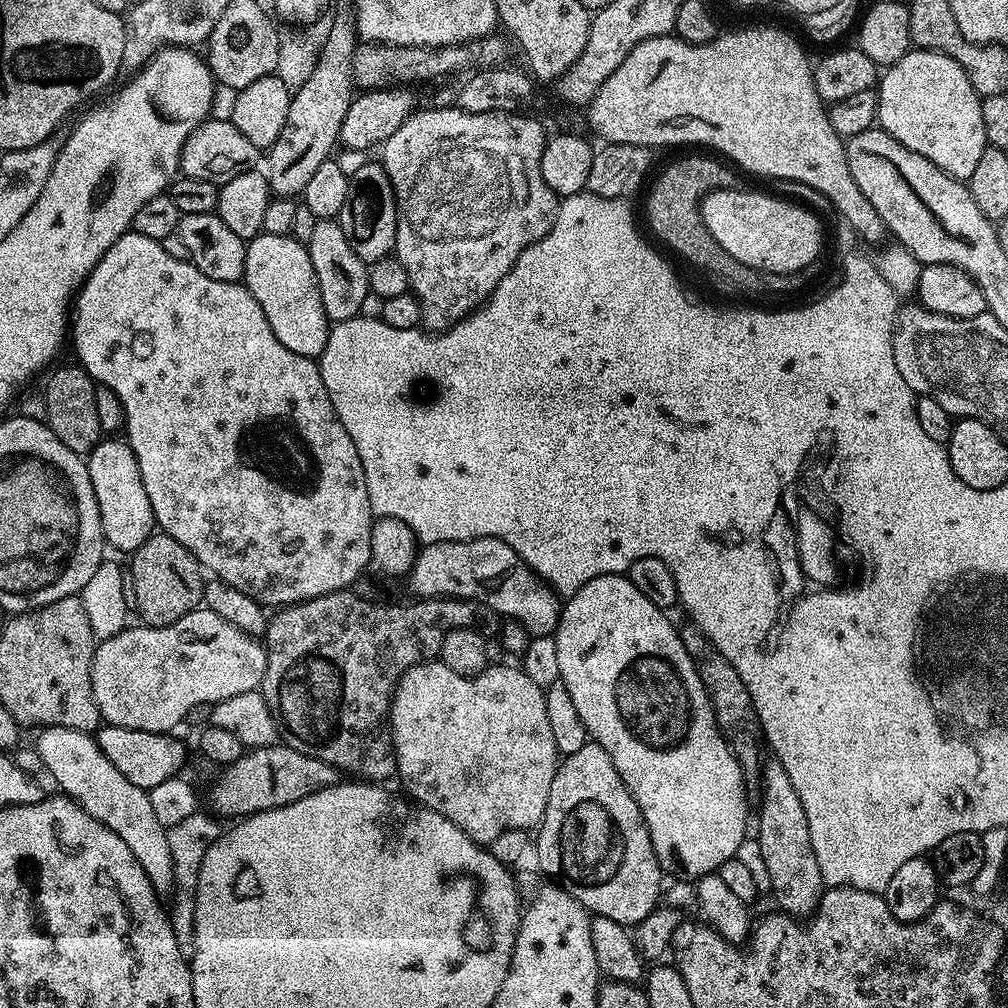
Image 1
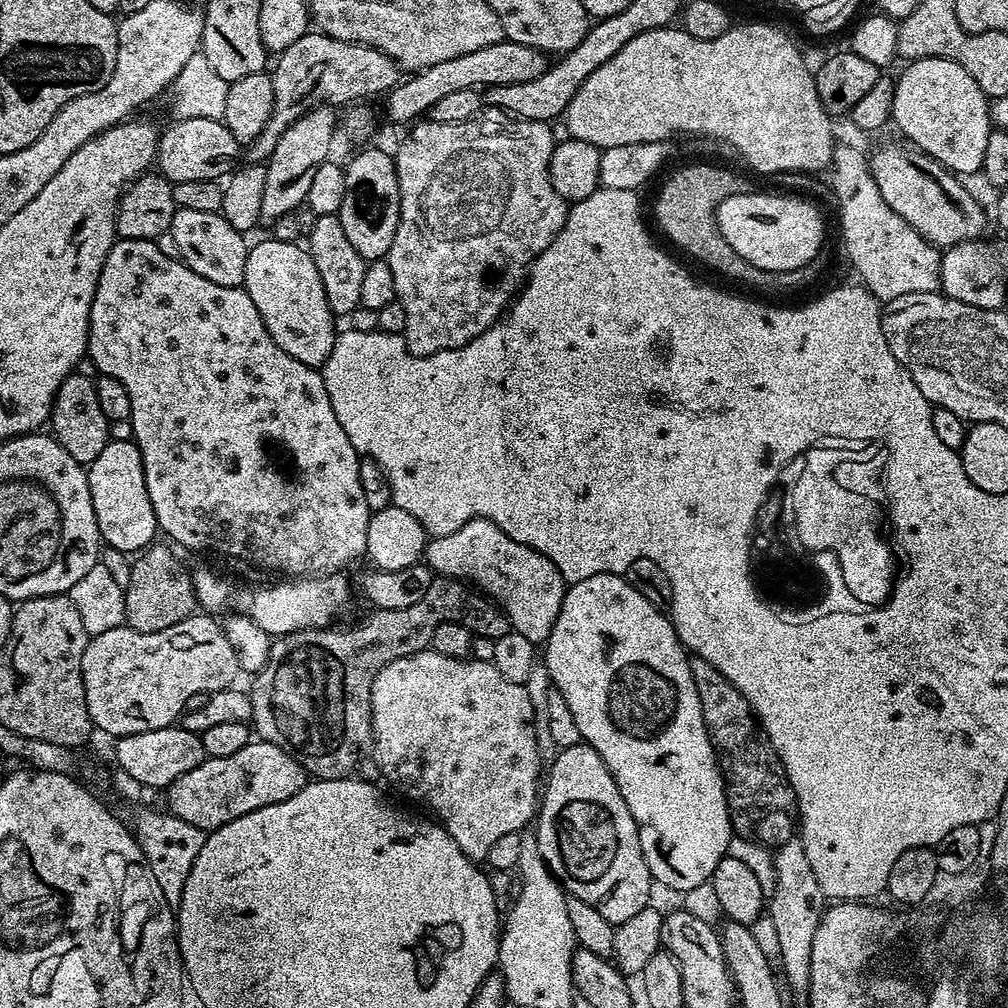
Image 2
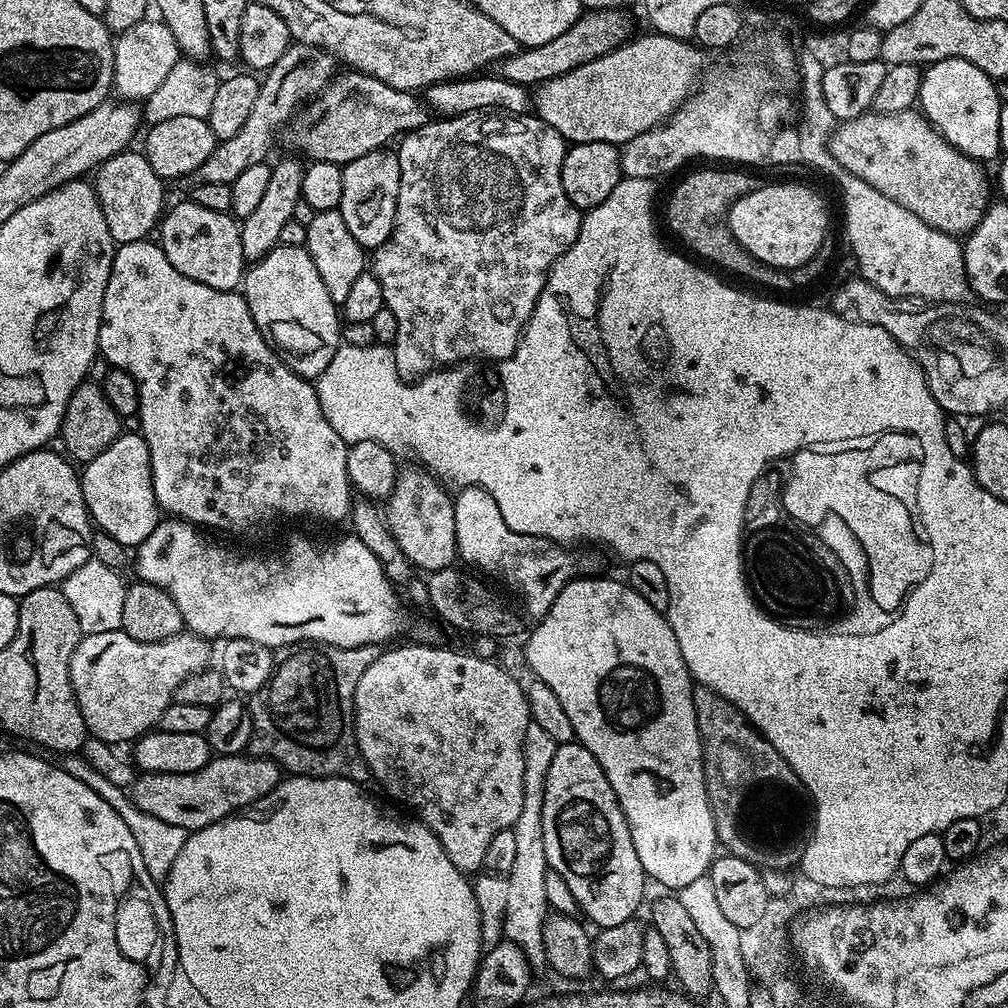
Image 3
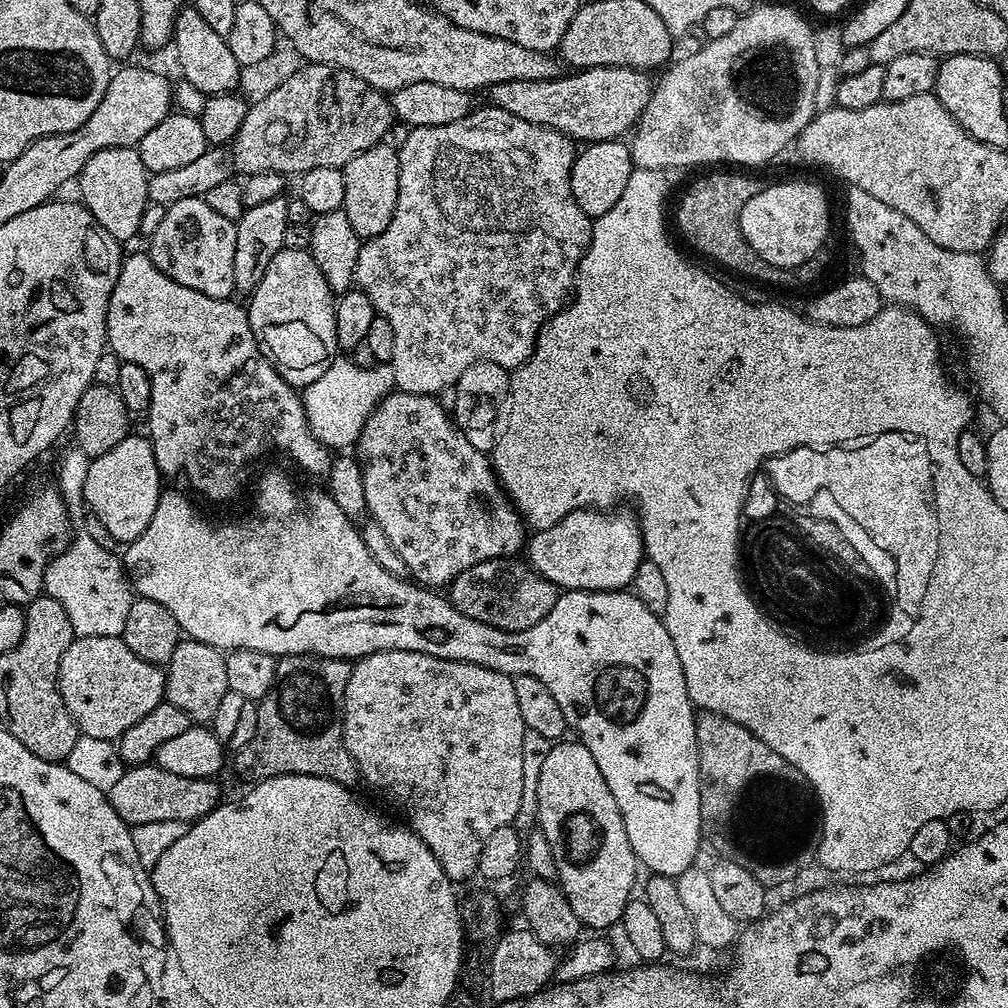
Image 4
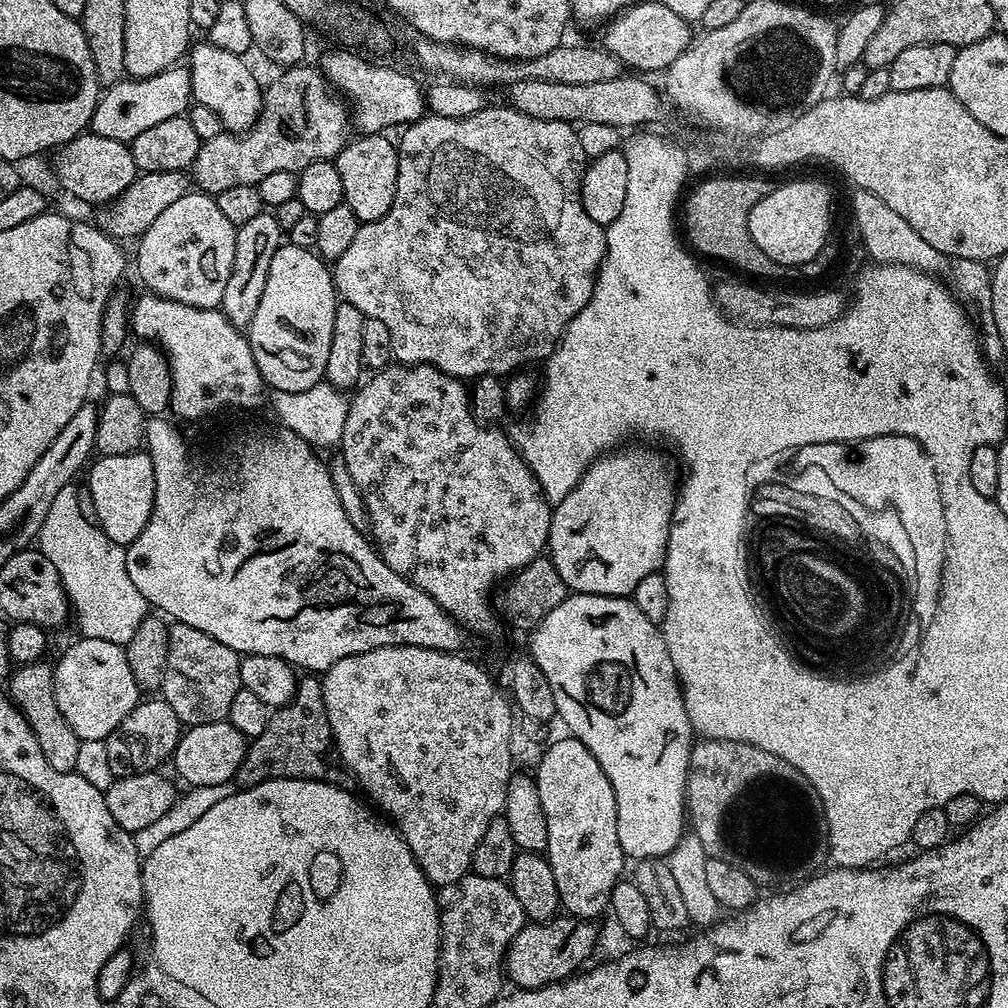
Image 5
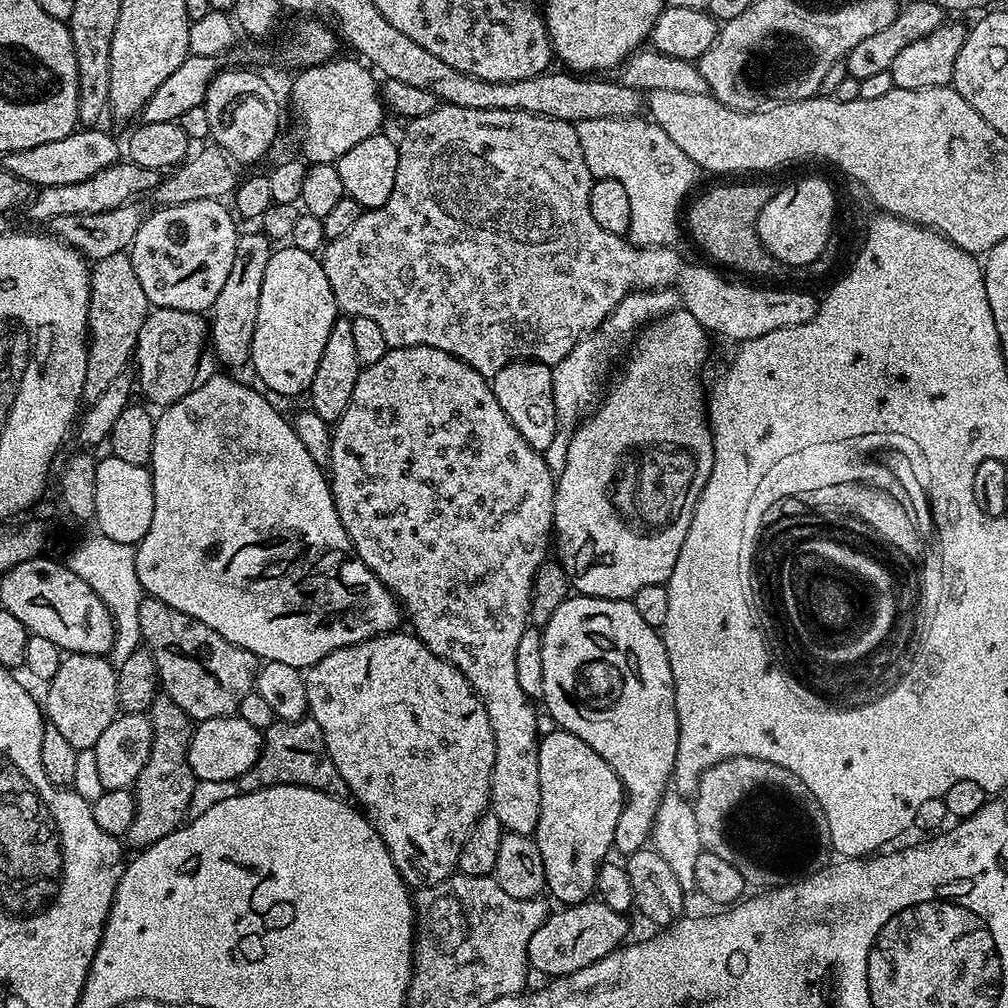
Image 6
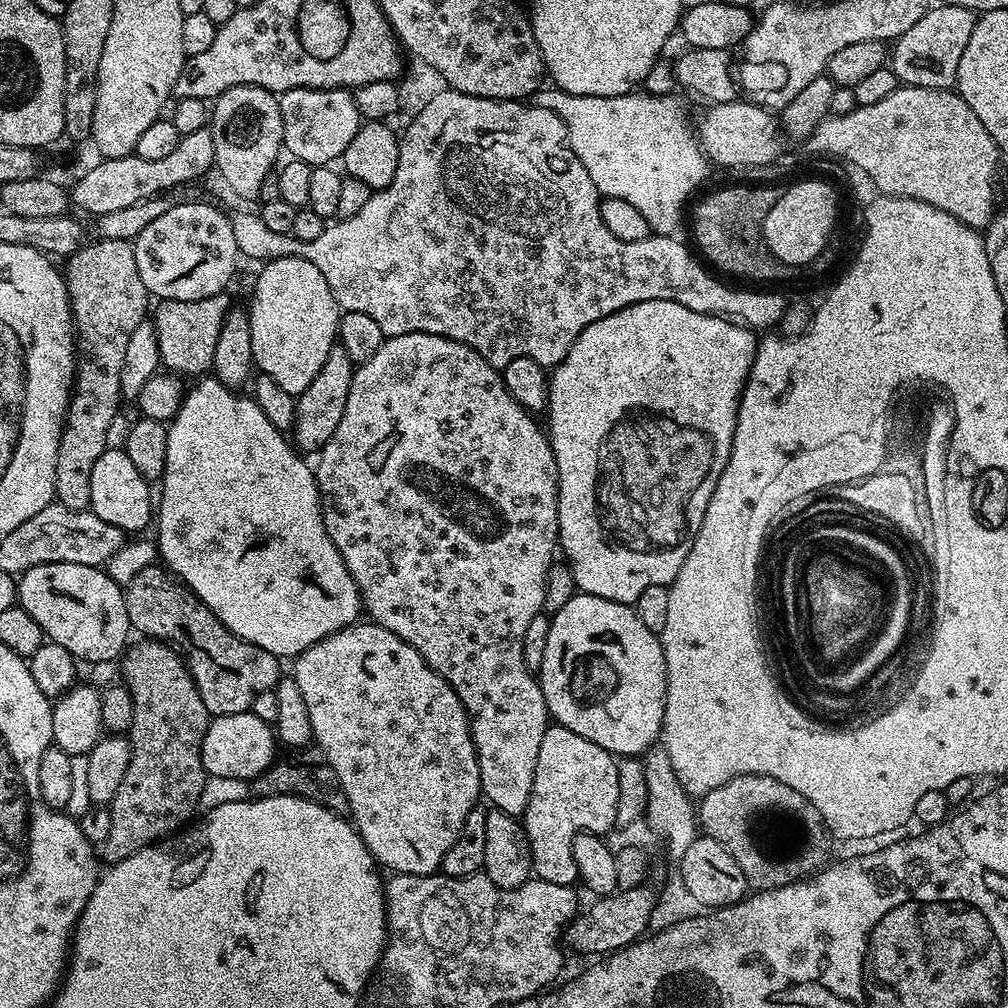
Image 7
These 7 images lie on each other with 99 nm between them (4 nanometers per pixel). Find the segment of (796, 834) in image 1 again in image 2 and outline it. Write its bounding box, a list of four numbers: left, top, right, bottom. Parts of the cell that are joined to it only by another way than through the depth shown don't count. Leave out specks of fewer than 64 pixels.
[766,838,826,993]

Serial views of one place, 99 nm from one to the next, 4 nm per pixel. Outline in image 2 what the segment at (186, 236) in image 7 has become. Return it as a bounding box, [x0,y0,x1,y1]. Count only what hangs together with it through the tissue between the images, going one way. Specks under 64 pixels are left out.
[171,208,250,288]

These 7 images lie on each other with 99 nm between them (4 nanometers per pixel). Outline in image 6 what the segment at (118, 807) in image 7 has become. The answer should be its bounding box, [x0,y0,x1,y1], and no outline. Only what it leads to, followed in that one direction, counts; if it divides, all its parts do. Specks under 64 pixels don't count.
[126,698,197,850]

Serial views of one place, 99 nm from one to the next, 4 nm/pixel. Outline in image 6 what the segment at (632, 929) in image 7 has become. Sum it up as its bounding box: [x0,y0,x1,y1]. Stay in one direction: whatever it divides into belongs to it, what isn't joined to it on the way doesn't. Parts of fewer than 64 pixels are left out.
[528,902,628,978]

